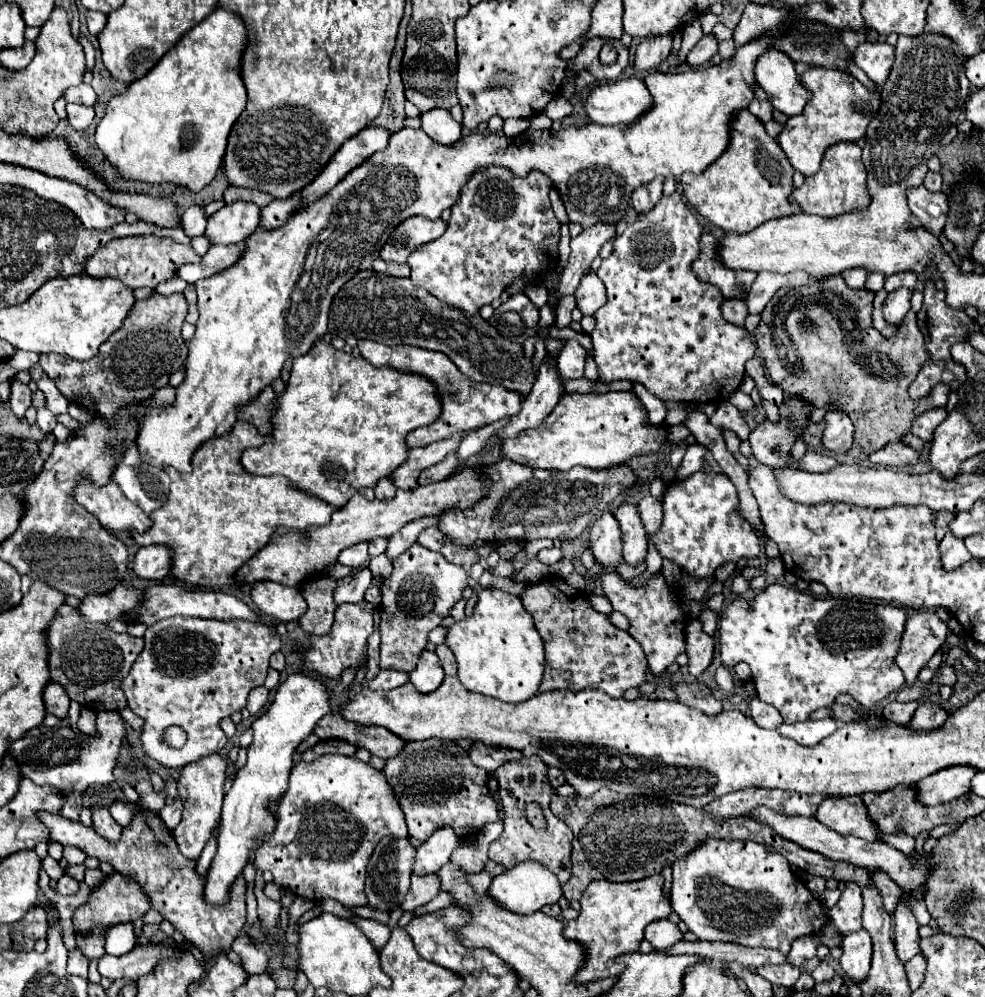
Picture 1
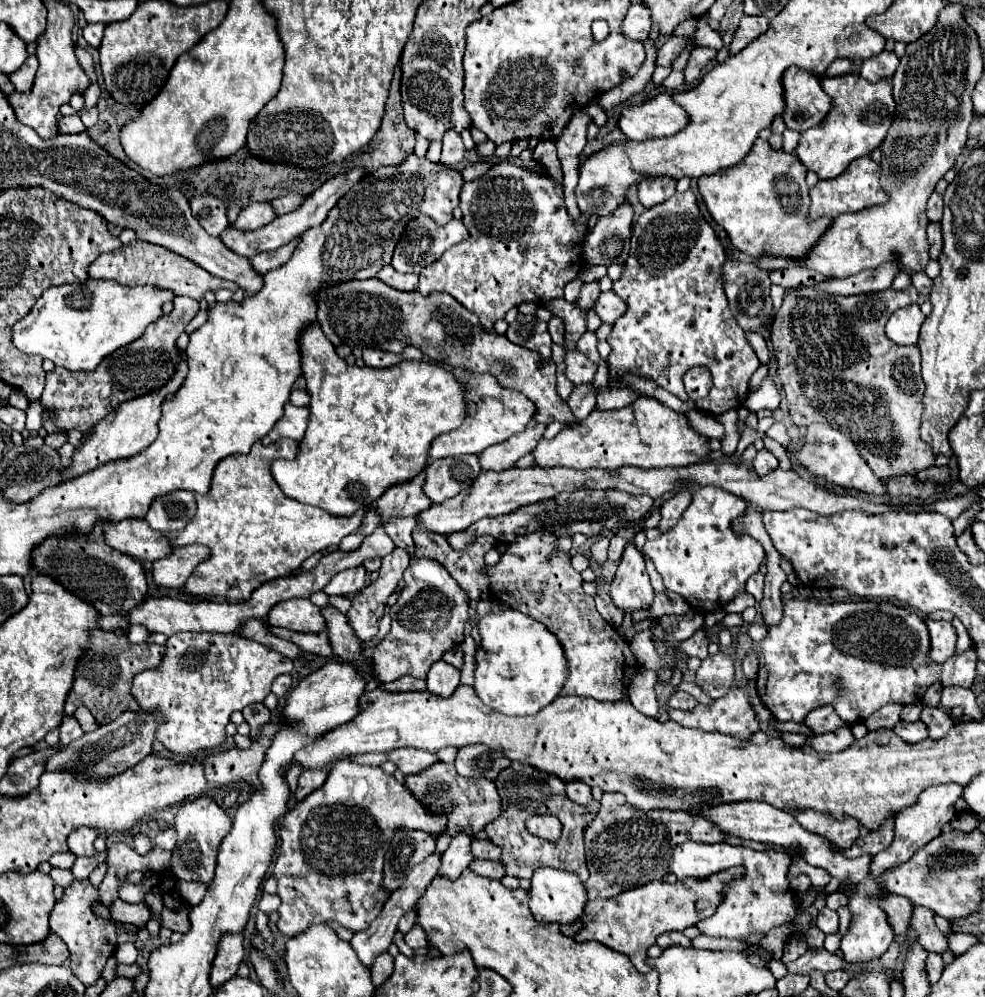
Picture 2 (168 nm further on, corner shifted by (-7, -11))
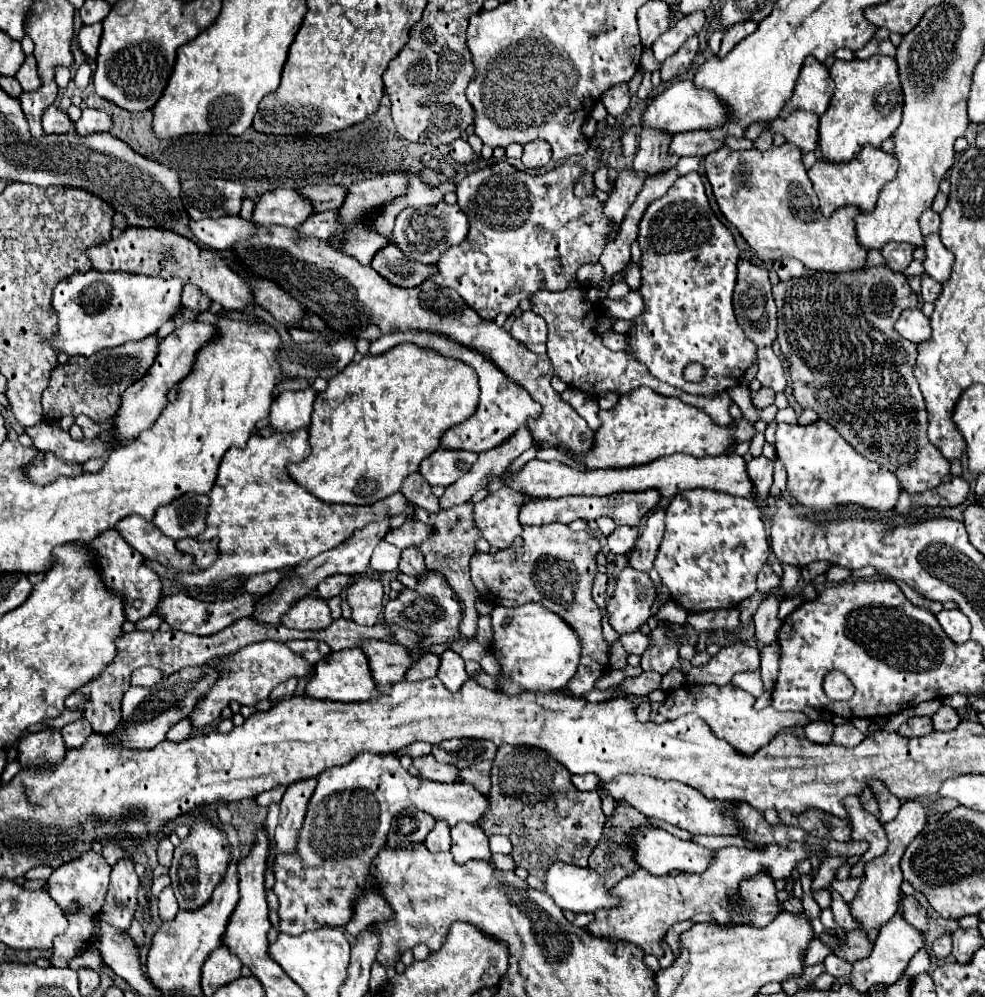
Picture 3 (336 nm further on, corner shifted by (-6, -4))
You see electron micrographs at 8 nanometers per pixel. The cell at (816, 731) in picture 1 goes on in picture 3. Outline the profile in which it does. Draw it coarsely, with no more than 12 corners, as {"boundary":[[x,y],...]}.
{"boundary":[[850,722],[834,726],[832,742],[852,748],[864,734]]}

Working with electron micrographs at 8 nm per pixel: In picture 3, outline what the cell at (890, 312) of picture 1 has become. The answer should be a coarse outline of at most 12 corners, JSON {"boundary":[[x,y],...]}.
{"boundary":[[920,308],[896,320],[896,332],[910,342],[930,338],[930,322]]}

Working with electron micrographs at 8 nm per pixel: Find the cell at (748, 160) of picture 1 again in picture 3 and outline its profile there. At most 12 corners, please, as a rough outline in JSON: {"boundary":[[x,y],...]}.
{"boundary":[[786,142],[704,158],[720,212],[762,262],[862,268],[854,206],[824,220]]}

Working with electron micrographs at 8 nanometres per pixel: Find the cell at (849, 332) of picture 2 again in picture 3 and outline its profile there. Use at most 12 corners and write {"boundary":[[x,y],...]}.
{"boundary":[[884,266],[772,286],[792,394],[910,494],[918,296]]}

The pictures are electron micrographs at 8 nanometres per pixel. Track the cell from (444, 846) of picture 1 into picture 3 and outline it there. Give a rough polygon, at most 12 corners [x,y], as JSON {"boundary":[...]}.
{"boundary":[[476,824],[452,828],[456,864],[490,860],[488,836]]}

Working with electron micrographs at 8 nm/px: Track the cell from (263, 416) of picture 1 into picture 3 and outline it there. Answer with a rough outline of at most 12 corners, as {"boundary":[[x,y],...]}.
{"boundary":[[314,388],[282,392],[268,420],[274,432],[308,428]]}

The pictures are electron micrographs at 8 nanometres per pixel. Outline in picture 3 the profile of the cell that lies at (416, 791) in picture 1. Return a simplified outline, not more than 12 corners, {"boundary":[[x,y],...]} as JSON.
{"boundary":[[478,762],[458,772],[458,782],[490,792],[492,762]]}

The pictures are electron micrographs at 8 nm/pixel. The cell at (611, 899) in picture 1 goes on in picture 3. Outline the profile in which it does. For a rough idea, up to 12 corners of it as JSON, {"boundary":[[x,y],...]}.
{"boundary":[[800,844],[722,848],[702,874],[642,868],[588,932],[662,956],[666,930],[698,912],[730,924],[744,878],[788,878]]}

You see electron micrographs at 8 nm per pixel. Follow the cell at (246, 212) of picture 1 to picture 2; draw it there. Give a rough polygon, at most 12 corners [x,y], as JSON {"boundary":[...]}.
{"boundary":[[251,203],[239,213],[233,227],[253,231],[271,223],[271,203]]}

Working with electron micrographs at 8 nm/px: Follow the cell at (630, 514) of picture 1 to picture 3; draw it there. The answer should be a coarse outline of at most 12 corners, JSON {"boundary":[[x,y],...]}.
{"boundary":[[626,566],[608,602],[610,624],[636,632],[656,598],[646,572]]}

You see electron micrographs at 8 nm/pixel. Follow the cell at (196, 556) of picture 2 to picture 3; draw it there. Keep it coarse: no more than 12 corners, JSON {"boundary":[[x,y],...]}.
{"boundary":[[178,540],[176,548],[194,558],[196,568],[208,568],[216,544]]}

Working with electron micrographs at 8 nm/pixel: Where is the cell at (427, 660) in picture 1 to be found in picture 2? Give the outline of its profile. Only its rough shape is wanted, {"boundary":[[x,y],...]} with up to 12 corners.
{"boundary":[[437,661],[427,675],[427,689],[451,697],[459,669]]}

